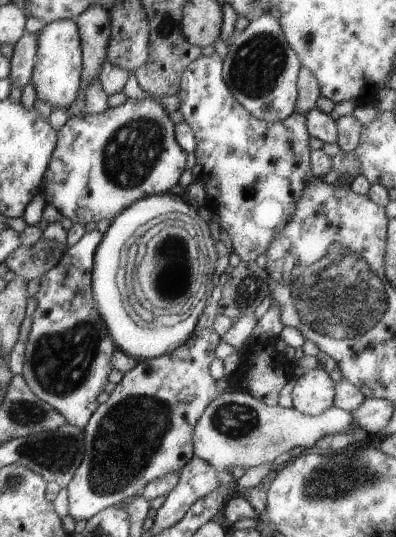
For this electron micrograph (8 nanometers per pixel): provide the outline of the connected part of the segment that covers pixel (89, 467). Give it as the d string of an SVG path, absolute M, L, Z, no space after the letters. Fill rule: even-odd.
M216 285L208 304L202 311L192 336L183 345L162 356L139 360L134 368L123 374L122 380L116 384L106 402L100 403L83 428L85 438L84 458L76 469L74 478L68 488L68 514L74 520L88 520L98 514L103 508L120 505L141 494L148 484L160 476L170 472L179 472L192 460L194 444L194 428L208 404L219 394L216 390L216 380L210 374L210 364L216 356L214 350L221 337L213 327L218 315L219 300L222 287Z

